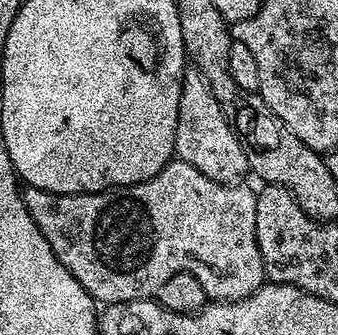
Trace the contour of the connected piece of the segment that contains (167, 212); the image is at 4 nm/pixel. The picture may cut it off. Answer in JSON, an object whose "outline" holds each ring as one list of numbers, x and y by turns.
{"outline":[[174,158,155,177,130,187,90,191,88,195,60,195,26,186,23,194,35,225,47,237,55,257,98,304,130,303,156,296,159,285,180,271,198,279,210,300,230,303,251,297,267,282,255,237,257,191,243,184,211,181,195,165]]}

